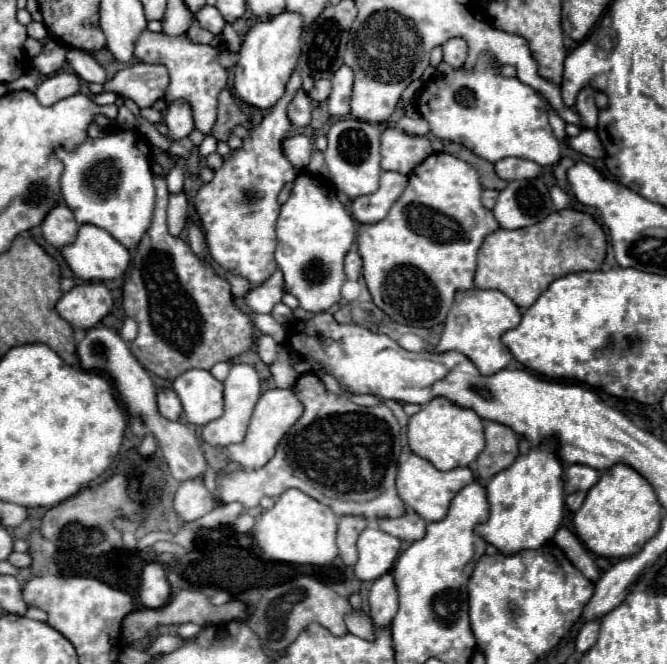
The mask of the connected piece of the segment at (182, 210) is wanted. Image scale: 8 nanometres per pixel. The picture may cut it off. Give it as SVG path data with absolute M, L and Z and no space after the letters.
M178 193L178 195L170 195L170 205L168 205L168 231L174 237L180 237L184 223L186 223L186 215L188 215L188 197L186 193Z

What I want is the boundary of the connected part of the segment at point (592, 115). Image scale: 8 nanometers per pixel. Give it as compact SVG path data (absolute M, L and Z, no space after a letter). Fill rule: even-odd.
M584 87L576 99L576 113L580 115L580 127L584 129L596 129L598 125L598 107L594 103L594 89L592 87Z

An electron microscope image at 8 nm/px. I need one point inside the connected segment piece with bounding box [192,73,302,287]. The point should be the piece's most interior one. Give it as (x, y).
(238, 209)

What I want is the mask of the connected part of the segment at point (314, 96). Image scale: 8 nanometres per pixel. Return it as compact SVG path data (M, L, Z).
M318 79L316 85L314 85L314 89L308 93L308 97L312 101L318 101L320 103L320 101L326 101L328 99L330 91L332 91L332 83L328 79Z

